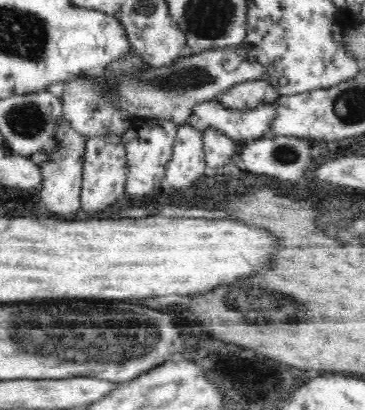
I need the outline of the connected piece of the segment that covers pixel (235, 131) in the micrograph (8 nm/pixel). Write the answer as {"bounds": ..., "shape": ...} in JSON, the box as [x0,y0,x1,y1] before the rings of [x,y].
{"bounds":[188,97,277,146],"shape":[[[277,97],[271,105],[263,102],[257,109],[245,111],[225,109],[214,99],[198,105],[192,112],[188,124],[199,133],[212,128],[241,146],[266,136],[277,113]]]}

